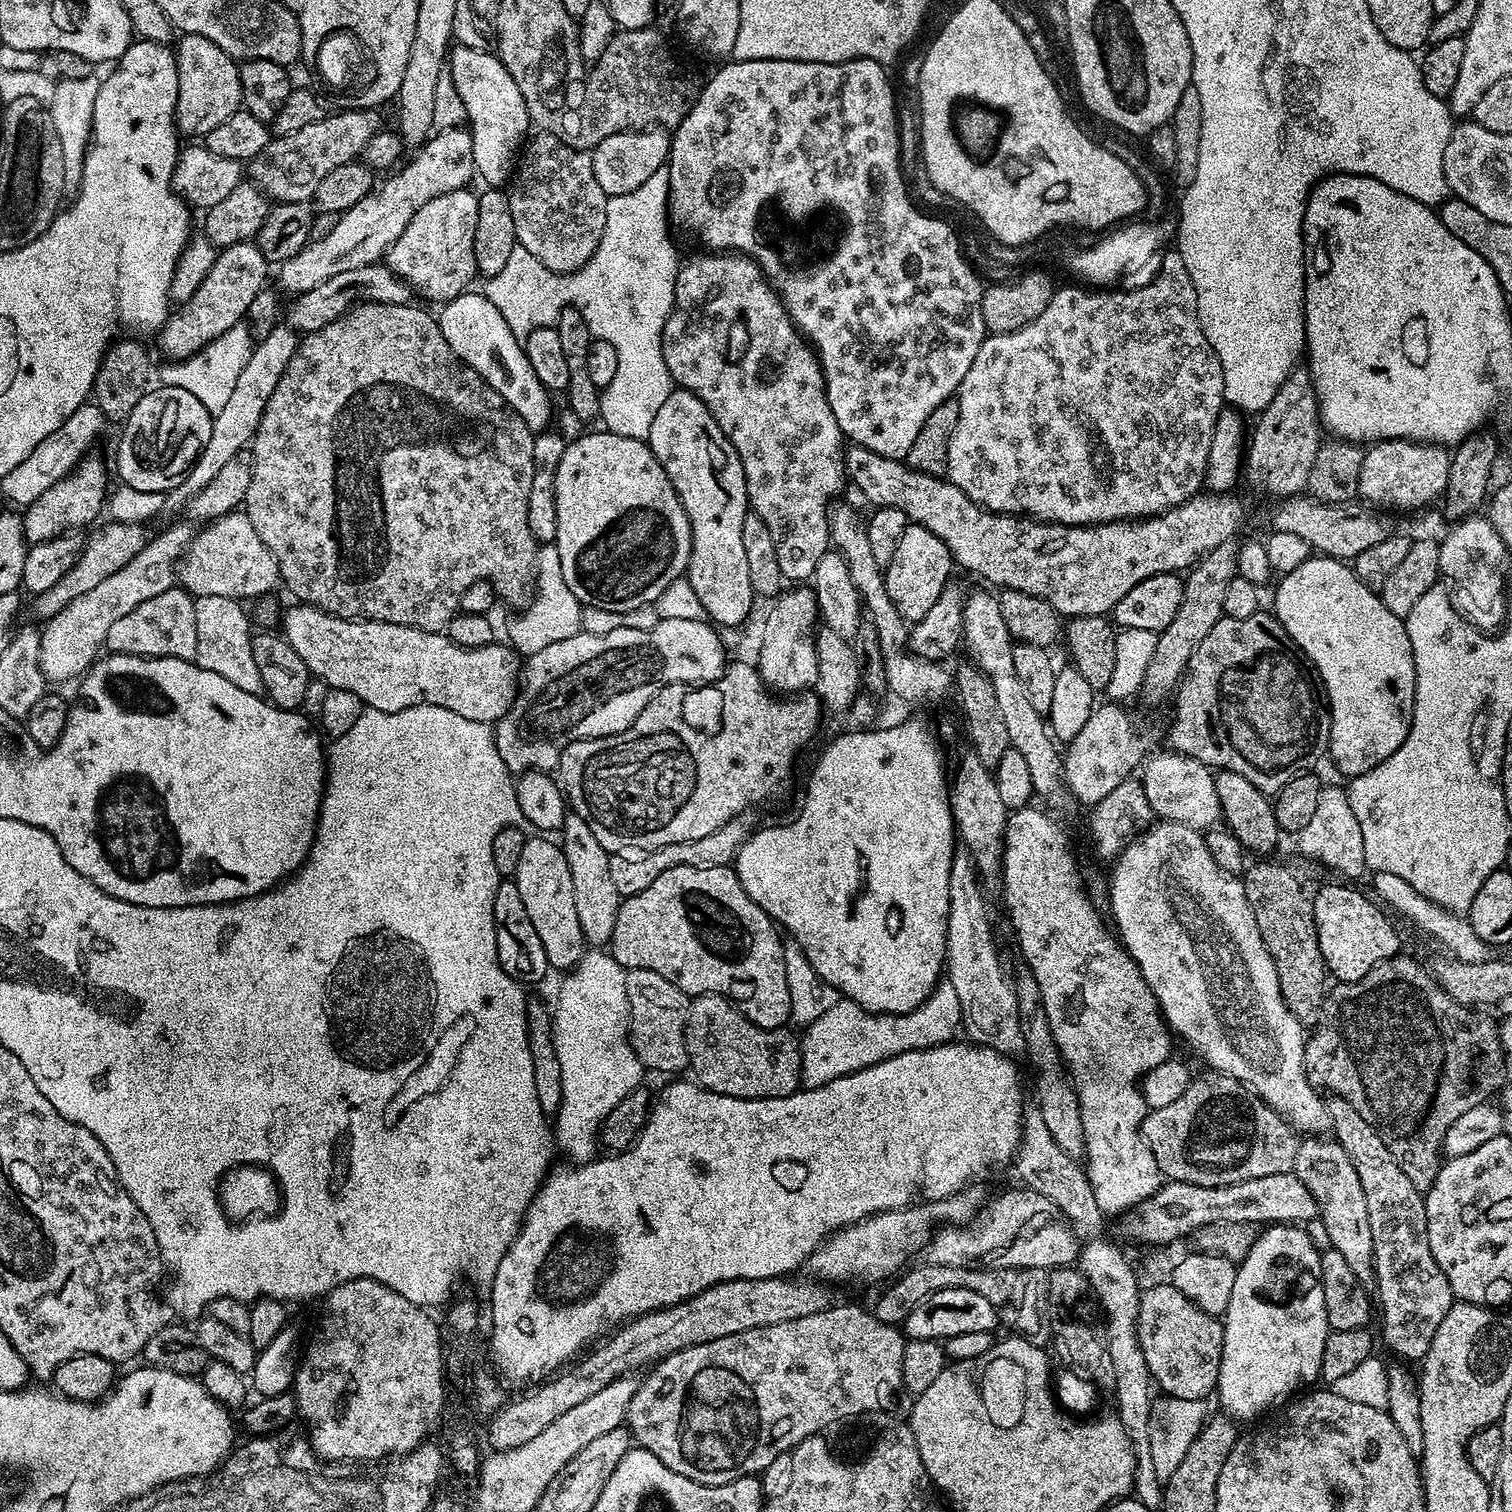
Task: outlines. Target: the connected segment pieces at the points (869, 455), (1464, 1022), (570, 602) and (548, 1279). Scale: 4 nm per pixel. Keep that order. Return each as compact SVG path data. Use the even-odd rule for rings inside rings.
M852 446L847 449L846 476L851 487L853 484L872 503L872 506L902 510L902 514L906 514L909 522L922 525L926 530L930 530L930 534L938 534L938 538L942 538L942 542L946 542L953 561L959 567L961 564L966 571L973 572L974 575L981 576L982 579L989 580L992 584L997 584L997 589L1009 588L1010 590L1022 590L1022 594L1034 594L1034 598L1042 598L1046 602L1050 602L1050 606L1054 606L1054 610L1064 618L1108 616L1112 608L1118 606L1118 602L1122 602L1125 594L1130 594L1130 590L1134 590L1134 586L1138 586L1138 582L1142 582L1154 574L1166 574L1167 572L1180 574L1191 569L1197 560L1201 560L1206 553L1214 550L1214 546L1222 546L1222 542L1233 539L1237 535L1236 531L1244 524L1244 504L1236 497L1236 494L1207 494L1208 496L1197 494L1179 504L1178 507L1160 513L1159 516L1149 516L1139 520L1113 520L1111 524L1049 524L1043 520L1033 520L1030 516L1021 516L1011 512L991 512L988 508L981 508L978 502L974 502L962 490L958 490L958 486L954 486L951 480L942 476L931 476L928 472L919 472L910 467L904 460L882 458L882 454L874 454L874 450L866 450L859 446Z
M1404 955L1378 962L1358 982L1336 982L1327 989L1316 1027L1304 1042L1304 1065L1321 1089L1329 1088L1331 1095L1346 1098L1374 1126L1394 1162L1402 1166L1402 1174L1423 1194L1440 1172L1446 1130L1466 1110L1485 1103L1495 1088L1496 1091L1503 1089L1506 1057L1500 1046L1497 1021L1483 1016L1480 1013L1483 1011L1461 1004L1428 973L1423 963Z
M555 543L539 545L534 565L534 584L536 580L536 597L532 605L513 622L516 632L524 632L524 644L528 650L545 648L550 642L558 642L562 638L574 638L582 630L580 627L581 602L570 594L570 586L566 586L566 578L562 578L562 562L558 558Z
M956 1043L935 1044L932 1048L894 1054L848 1076L834 1078L834 1082L826 1082L817 1088L805 1087L782 1098L734 1098L702 1088L692 1078L673 1079L676 1081L666 1085L660 1097L655 1097L644 1128L628 1151L604 1154L606 1156L601 1155L591 1162L577 1163L577 1168L553 1167L544 1177L543 1184L532 1197L532 1205L523 1218L520 1233L506 1250L502 1262L498 1262L496 1275L490 1280L492 1364L497 1368L495 1371L512 1384L531 1385L543 1381L575 1361L593 1343L591 1340L599 1332L607 1333L608 1324L620 1326L635 1317L645 1316L647 1312L673 1308L675 1304L683 1304L691 1296L722 1282L787 1277L795 1273L792 1271L799 1264L800 1267L807 1265L816 1249L840 1228L848 1228L867 1216L877 1216L879 1212L944 1200L980 1182L976 1180L988 1180L998 1175L1007 1164L1009 1167L1013 1163L1016 1149L1020 1146L1020 1126L1026 1111L1020 1076L1016 1073L1017 1061L1003 1052L995 1052L979 1044Z

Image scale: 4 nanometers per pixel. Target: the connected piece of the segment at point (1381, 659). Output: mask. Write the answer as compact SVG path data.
M1313 555L1300 568L1283 573L1279 580L1280 585L1276 588L1274 615L1277 620L1282 622L1282 626L1290 634L1290 638L1294 638L1296 645L1314 662L1314 666L1320 671L1320 677L1328 691L1328 703L1332 710L1332 725L1330 726L1330 742L1328 743L1327 755L1330 760L1332 756L1337 770L1344 775L1344 778L1366 774L1366 770L1374 770L1374 766L1378 766L1378 762L1386 762L1386 758L1390 758L1390 754L1394 754L1394 750L1398 750L1398 746L1402 746L1402 742L1406 742L1408 731L1412 725L1412 715L1416 705L1416 667L1414 666L1414 654L1410 646L1410 638L1406 634L1403 619L1390 614L1390 610L1386 610L1386 606L1379 595L1373 589L1364 585L1345 561L1337 560L1331 556Z

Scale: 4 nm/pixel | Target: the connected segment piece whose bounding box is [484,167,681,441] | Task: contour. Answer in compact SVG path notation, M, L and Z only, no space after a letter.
M662 167L654 170L654 174L650 174L642 186L638 186L638 190L630 190L630 194L609 196L605 229L598 248L576 272L556 273L517 243L505 269L489 277L485 283L484 295L498 307L511 332L521 342L527 340L536 329L553 327L562 309L574 307L586 318L586 326L590 326L595 339L610 342L610 346L618 350L618 374L614 374L610 386L606 386L600 393L599 419L604 420L603 427L607 431L622 434L622 438L647 441L654 417L658 415L662 402L666 402L674 390L672 376L666 370L666 358L662 358L662 330L666 326L666 318L676 306L676 274L681 265L681 261L676 260L676 248L668 233L669 190L670 174L667 167Z

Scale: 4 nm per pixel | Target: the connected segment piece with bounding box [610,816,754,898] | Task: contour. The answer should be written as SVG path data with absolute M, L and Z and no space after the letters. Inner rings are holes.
M736 816L730 822L726 822L726 826L718 826L718 830L714 830L714 834L706 834L706 838L662 846L655 848L653 852L612 854L610 855L610 875L621 898L633 896L646 890L646 886L650 886L650 882L654 882L654 878L658 878L658 874L662 874L662 870L670 870L674 866L705 868L706 866L722 866L723 864L731 865L736 859L738 850L748 841L753 831L754 825L748 821L748 818Z

